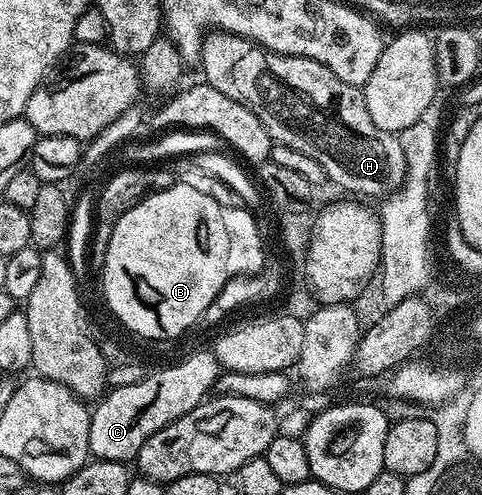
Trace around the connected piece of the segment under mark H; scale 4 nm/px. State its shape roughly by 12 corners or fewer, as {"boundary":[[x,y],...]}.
{"boundary":[[211,32],[206,85],[352,195],[407,179],[358,86]]}

